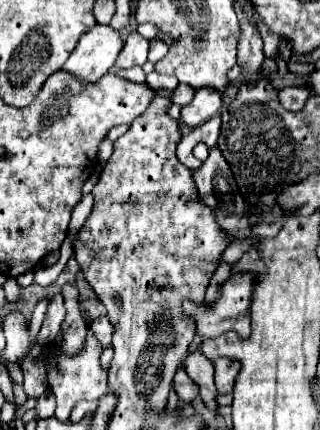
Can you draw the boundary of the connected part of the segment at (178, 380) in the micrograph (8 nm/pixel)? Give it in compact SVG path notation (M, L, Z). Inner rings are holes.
M182 367L176 371L176 377L174 377L174 385L172 385L172 387L174 387L180 403L192 403L194 397L198 395L196 385L192 383L190 377L186 377L186 373L184 373Z

